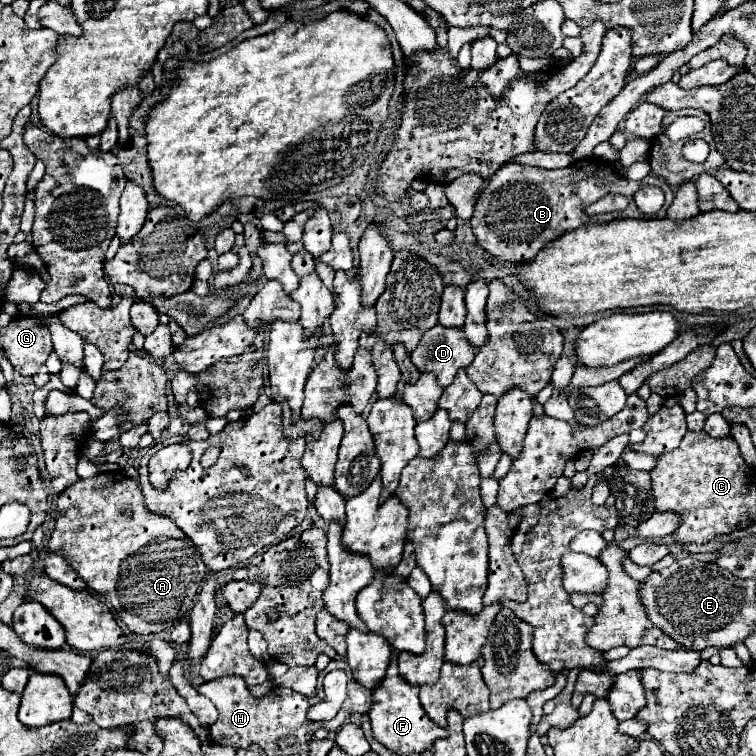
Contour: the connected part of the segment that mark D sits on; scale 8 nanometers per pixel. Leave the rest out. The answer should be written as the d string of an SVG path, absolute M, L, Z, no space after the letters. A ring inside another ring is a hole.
M438 324L422 336L420 344L410 354L410 360L418 372L436 374L440 386L446 388L452 384L460 368L468 368L472 364L474 354L476 350L464 338L464 332Z

